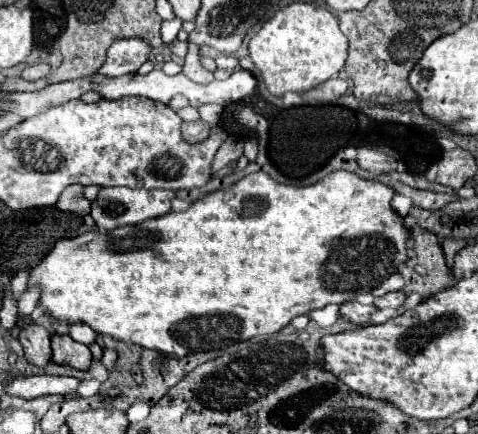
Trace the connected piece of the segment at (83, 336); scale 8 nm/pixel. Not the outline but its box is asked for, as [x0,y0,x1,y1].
[70,324,96,344]

